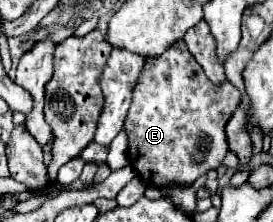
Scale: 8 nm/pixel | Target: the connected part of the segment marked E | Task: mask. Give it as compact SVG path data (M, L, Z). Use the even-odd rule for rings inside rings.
M177 41L159 59L147 59L133 89L133 101L125 117L125 133L129 139L129 163L145 185L167 187L171 183L193 185L193 181L211 169L217 169L225 157L227 137L225 125L241 103L239 91L227 83L211 83L183 41Z

